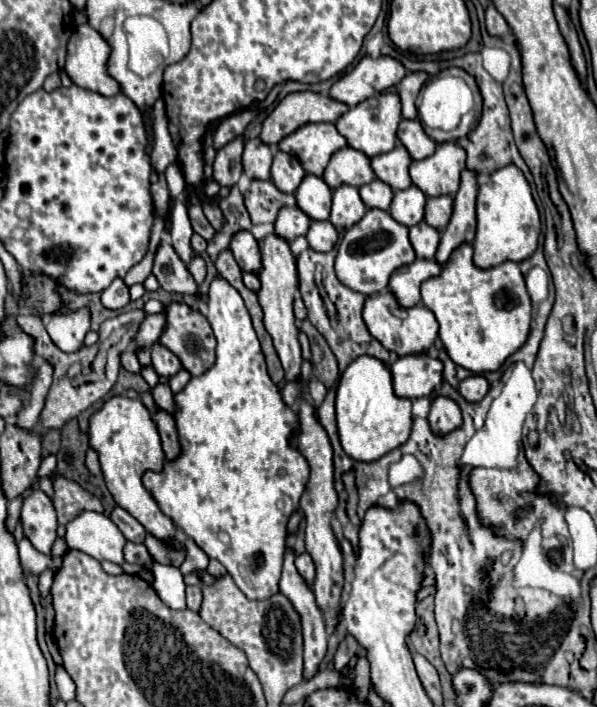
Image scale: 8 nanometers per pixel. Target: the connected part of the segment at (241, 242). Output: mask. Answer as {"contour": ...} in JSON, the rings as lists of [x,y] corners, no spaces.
{"contour":[[[241,230],[239,234],[235,234],[235,238],[231,240],[231,250],[243,272],[251,272],[251,274],[261,272],[261,268],[263,268],[261,252],[259,252],[259,244],[251,236],[251,232]]]}

